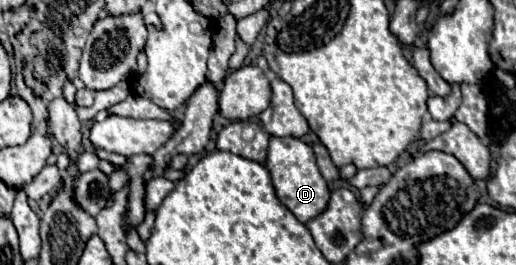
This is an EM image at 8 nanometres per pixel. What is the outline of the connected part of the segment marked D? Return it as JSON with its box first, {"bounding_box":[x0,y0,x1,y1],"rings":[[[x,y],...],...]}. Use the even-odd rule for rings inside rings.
{"bounding_box":[264,136,330,224],"rings":[[[272,136],[264,166],[270,172],[278,200],[298,218],[298,222],[306,224],[308,220],[316,218],[326,208],[328,198],[330,198],[330,188],[326,180],[322,178],[322,174],[318,172],[314,152],[306,142],[292,136],[286,136],[286,138]]]}

